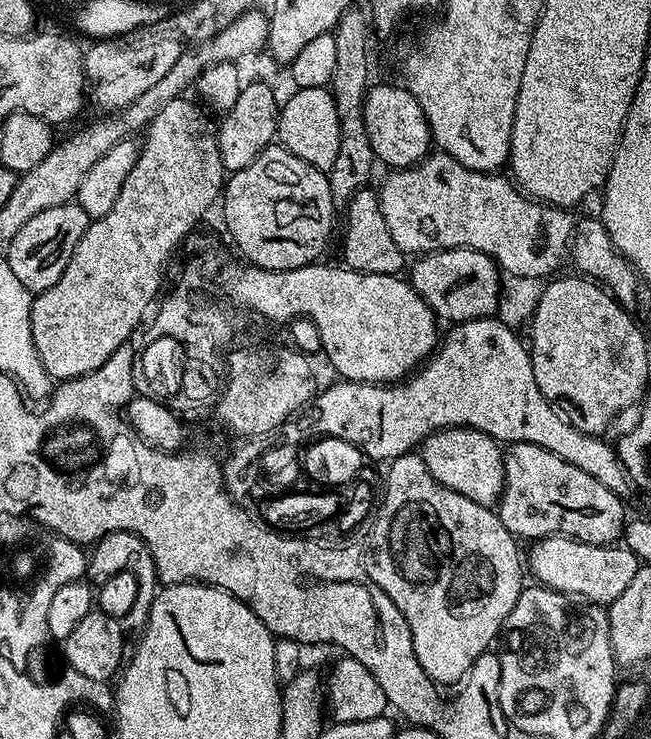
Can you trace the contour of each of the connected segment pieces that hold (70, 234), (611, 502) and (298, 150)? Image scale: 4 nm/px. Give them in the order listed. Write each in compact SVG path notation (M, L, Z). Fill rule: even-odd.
M69 202L62 206L54 206L54 210L42 210L42 214L34 214L18 234L9 242L6 249L6 259L10 262L10 270L18 277L18 282L26 286L34 294L45 292L58 278L62 278L62 270L70 262L70 254L74 254L74 246L88 229L90 218L82 206Z
M533 444L507 445L504 464L504 492L498 503L498 515L502 526L506 526L512 536L527 542L543 540L546 536L569 536L571 540L581 540L587 544L616 544L623 537L625 501L606 490L602 482L590 478L590 474L578 470L578 466L570 466L570 462L562 462L558 454L550 454L550 450L542 450L542 446Z
M296 88L288 101L281 103L276 118L276 140L279 147L290 150L294 158L310 162L310 166L327 174L338 158L338 146L342 146L342 130L338 122L338 110L328 88Z

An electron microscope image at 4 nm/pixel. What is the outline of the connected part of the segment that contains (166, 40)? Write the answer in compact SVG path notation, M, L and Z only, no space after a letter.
M156 26L138 28L120 36L97 39L84 48L84 75L90 85L91 103L93 100L100 111L97 113L115 114L129 108L178 62L182 51L179 38L159 30Z

